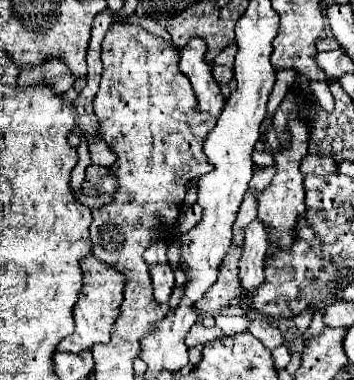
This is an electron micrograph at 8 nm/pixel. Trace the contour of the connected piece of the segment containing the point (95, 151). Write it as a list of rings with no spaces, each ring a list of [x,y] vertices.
[[[86,137],[88,143],[88,151],[90,151],[90,159],[94,165],[102,165],[102,167],[110,167],[116,161],[116,155],[110,151],[110,147],[96,137]]]

